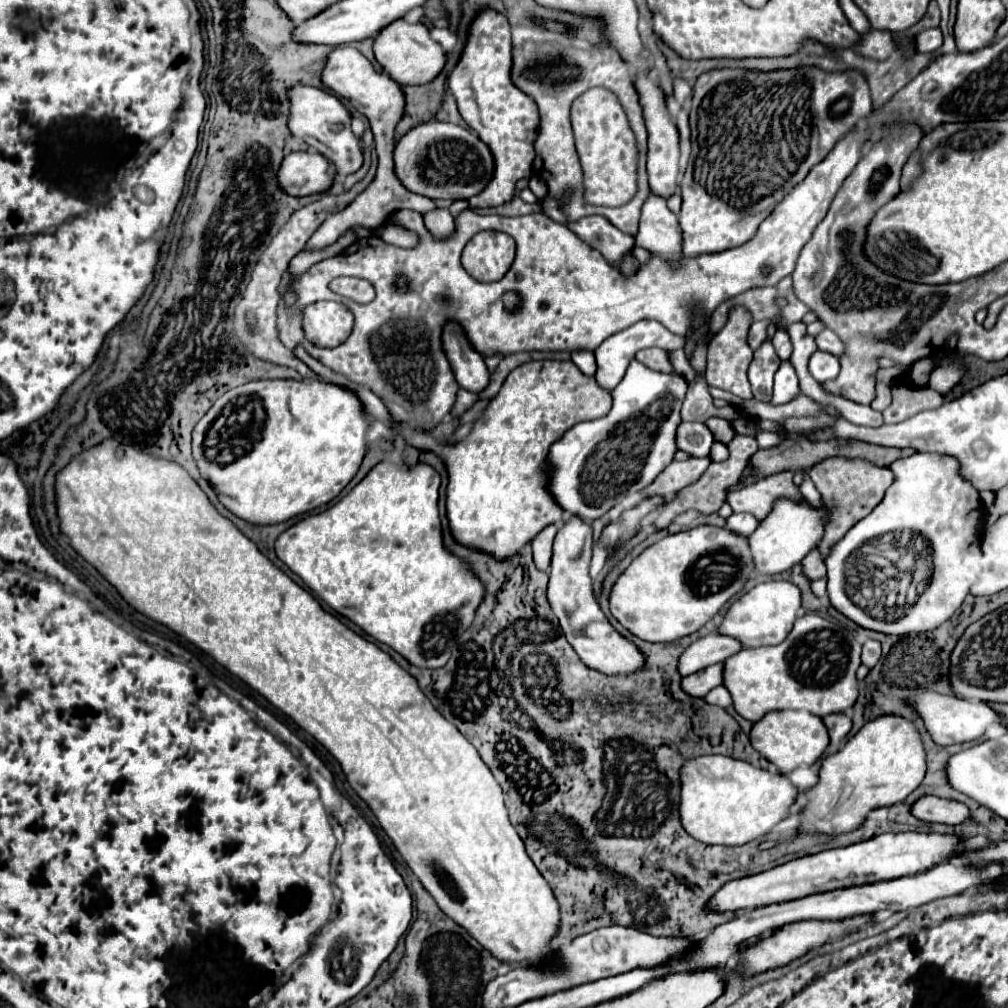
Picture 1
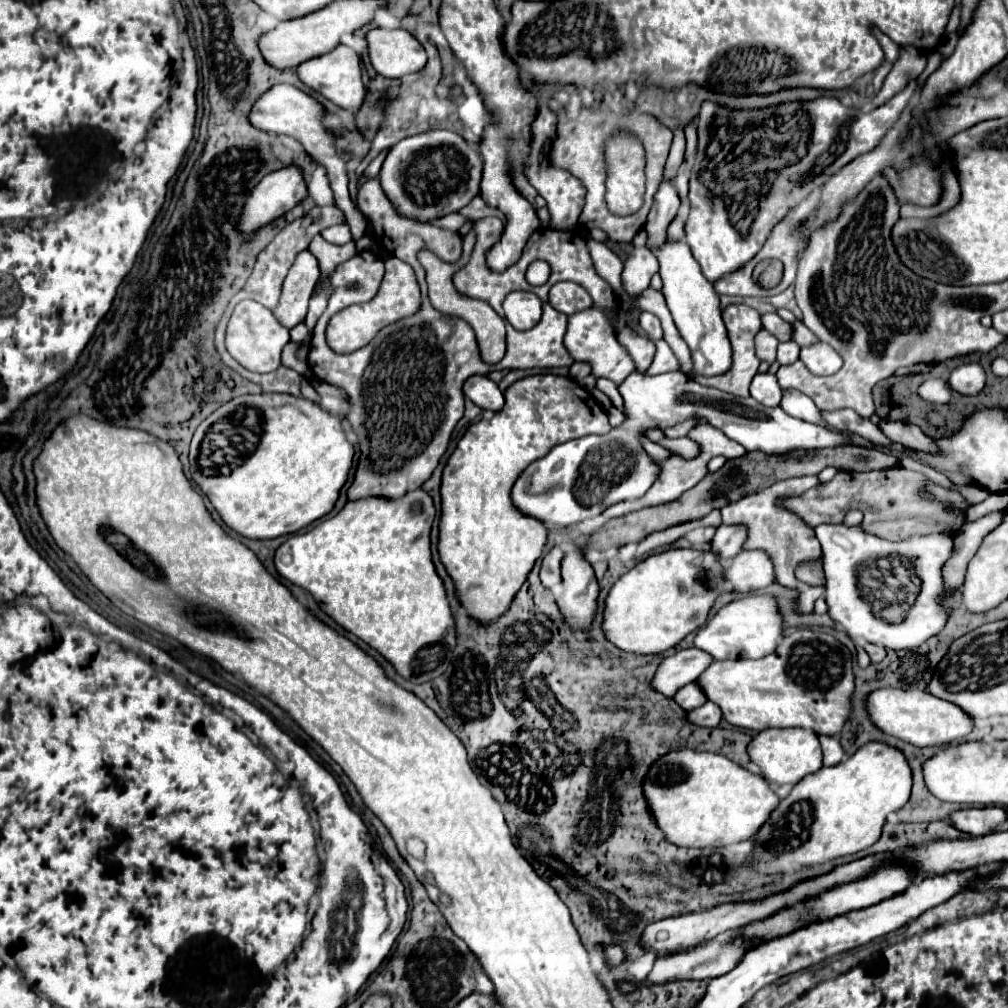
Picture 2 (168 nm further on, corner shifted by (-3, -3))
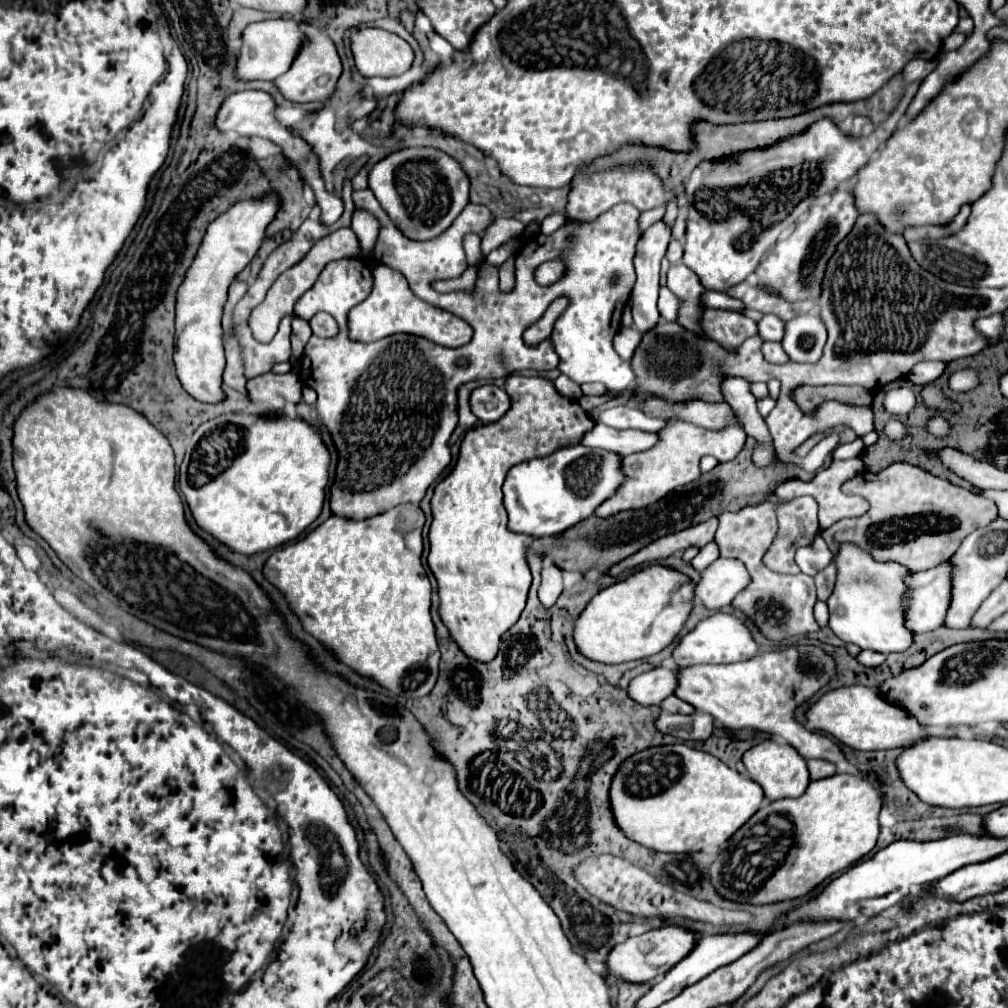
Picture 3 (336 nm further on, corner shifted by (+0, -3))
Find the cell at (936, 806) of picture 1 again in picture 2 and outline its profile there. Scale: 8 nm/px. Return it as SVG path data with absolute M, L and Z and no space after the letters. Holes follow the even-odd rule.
M985 806L985 808L963 808L963 810L955 810L949 814L951 824L961 830L967 832L971 836L983 836L989 834L991 828L995 824L1001 824L1007 818L1003 808L997 806Z

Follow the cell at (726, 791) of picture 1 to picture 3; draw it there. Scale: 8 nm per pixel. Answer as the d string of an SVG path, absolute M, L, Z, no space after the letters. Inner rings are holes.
M666 744L646 748L638 754L632 754L622 762L618 774L614 774L610 784L610 810L614 814L616 826L624 832L626 838L638 842L640 846L670 854L696 854L708 860L708 868L724 849L726 838L730 838L764 802L764 792L750 778L728 768L722 760L714 758L686 744Z

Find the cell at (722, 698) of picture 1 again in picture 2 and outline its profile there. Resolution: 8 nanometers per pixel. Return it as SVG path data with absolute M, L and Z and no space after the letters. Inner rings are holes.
M705 702L705 706L697 708L697 710L691 710L689 712L689 720L693 724L699 724L699 726L709 726L709 728L715 728L719 726L719 720L721 720L721 708L715 704L715 702Z

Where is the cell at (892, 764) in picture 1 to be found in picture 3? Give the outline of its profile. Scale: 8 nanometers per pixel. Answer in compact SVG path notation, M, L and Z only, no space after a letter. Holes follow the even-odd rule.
M834 774L830 778L810 782L800 798L784 798L762 806L736 834L732 834L732 838L724 844L724 858L716 858L710 864L708 878L718 896L740 904L762 906L802 898L828 876L846 870L876 846L880 808L882 796L878 782L868 776Z

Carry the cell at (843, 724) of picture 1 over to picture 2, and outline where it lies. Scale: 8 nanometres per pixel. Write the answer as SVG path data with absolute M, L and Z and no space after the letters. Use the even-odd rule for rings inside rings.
M819 736L823 748L823 766L835 766L843 760L843 748L839 736Z

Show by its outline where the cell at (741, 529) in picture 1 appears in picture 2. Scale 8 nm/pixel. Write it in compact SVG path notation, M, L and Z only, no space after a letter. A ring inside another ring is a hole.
M721 524L711 540L711 550L721 558L733 558L743 550L745 542L745 526L727 526Z

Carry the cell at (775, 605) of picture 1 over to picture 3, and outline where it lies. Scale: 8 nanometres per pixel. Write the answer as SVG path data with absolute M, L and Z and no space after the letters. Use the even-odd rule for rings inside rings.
M716 612L710 618L702 620L692 632L688 632L680 640L680 644L672 652L672 658L680 668L686 668L692 664L732 664L732 662L754 658L756 652L758 652L758 644L752 642L752 636L746 630L746 626L732 614Z

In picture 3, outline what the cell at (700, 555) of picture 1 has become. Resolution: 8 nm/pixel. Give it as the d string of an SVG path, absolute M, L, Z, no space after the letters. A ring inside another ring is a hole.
M650 566L644 570L632 572L626 580L620 580L600 590L580 612L580 616L574 622L576 648L584 658L592 662L602 662L602 664L622 664L622 662L642 660L652 654L658 654L678 636L680 628L684 626L692 610L692 594L694 594L694 584L684 574L672 568Z

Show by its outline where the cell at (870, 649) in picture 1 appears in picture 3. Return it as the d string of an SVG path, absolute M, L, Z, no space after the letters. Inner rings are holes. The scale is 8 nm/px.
M862 650L856 660L864 666L880 666L884 660L886 660L886 654L880 654L880 652L874 652L874 650Z

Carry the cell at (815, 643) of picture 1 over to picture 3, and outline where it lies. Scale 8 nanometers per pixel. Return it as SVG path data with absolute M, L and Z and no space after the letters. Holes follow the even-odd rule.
M790 646L780 652L766 652L746 662L716 664L716 666L688 666L678 670L678 686L674 694L690 702L696 710L720 720L726 728L754 728L780 736L802 754L802 758L822 758L838 764L844 760L838 744L826 734L808 730L802 722L794 720L794 710L822 686L834 678L834 660L818 646Z

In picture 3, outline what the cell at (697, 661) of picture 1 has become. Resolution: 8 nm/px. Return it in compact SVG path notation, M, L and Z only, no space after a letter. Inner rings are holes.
M658 666L650 672L636 676L628 686L630 698L642 706L658 706L664 698L668 698L674 692L676 672L678 668L670 670L670 668Z

